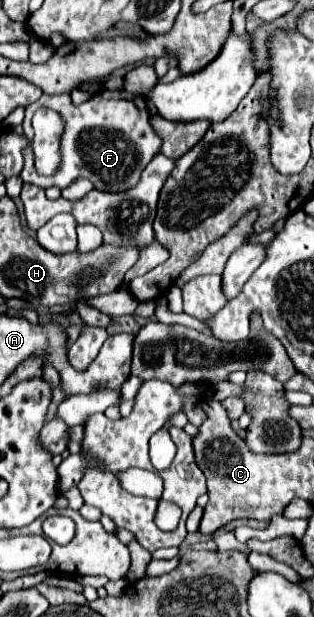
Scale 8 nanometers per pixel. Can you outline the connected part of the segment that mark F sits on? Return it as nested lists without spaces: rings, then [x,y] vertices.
[[[102,89],[80,107],[72,105],[70,95],[42,95],[36,103],[26,107],[26,117],[22,123],[26,137],[34,135],[32,115],[40,107],[52,107],[64,119],[64,135],[60,139],[60,171],[56,171],[56,175],[36,175],[34,163],[26,161],[20,173],[24,181],[40,185],[44,189],[50,185],[58,185],[60,189],[64,189],[74,179],[86,177],[100,191],[126,191],[138,183],[142,169],[148,165],[148,159],[158,153],[162,143],[150,127],[146,101],[142,97],[130,95],[124,89]]]

